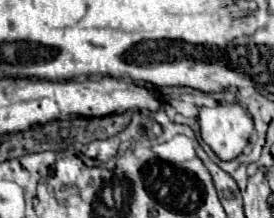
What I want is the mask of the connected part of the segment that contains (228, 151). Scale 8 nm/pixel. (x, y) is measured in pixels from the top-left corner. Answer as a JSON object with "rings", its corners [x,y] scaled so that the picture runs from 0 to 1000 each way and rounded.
{"rings":[[[861,472],[737,491],[723,555],[745,656],[759,656],[810,739],[861,729],[905,665],[927,592],[912,528]]]}

